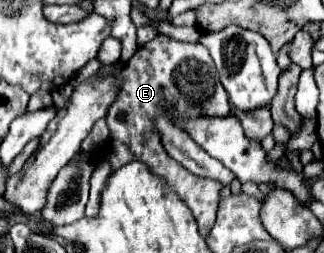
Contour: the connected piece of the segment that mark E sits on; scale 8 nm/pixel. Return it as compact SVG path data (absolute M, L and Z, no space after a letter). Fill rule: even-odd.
M160 33L146 45L138 47L138 51L120 71L118 79L118 97L106 113L110 139L104 159L110 163L110 171L116 171L132 161L142 161L148 165L152 175L164 179L166 185L188 205L198 223L198 233L206 237L216 221L218 193L222 185L214 179L192 175L166 153L162 147L162 135L156 129L156 117L164 117L168 121L184 117L184 121L190 121L198 117L230 115L228 95L216 77L216 67L208 49L204 49L202 43L182 43Z

